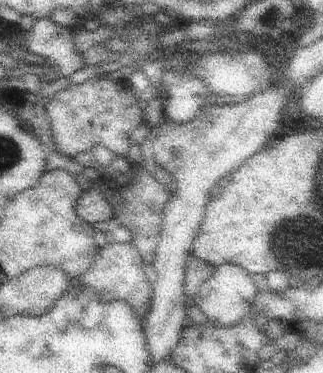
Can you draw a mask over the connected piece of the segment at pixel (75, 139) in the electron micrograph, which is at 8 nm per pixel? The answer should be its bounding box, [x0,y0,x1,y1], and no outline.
[45,75,146,158]

